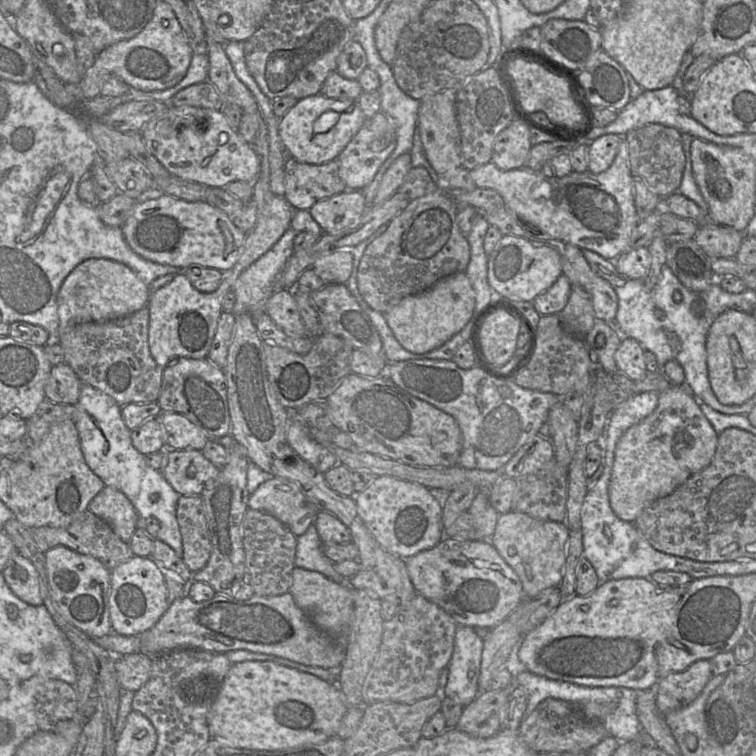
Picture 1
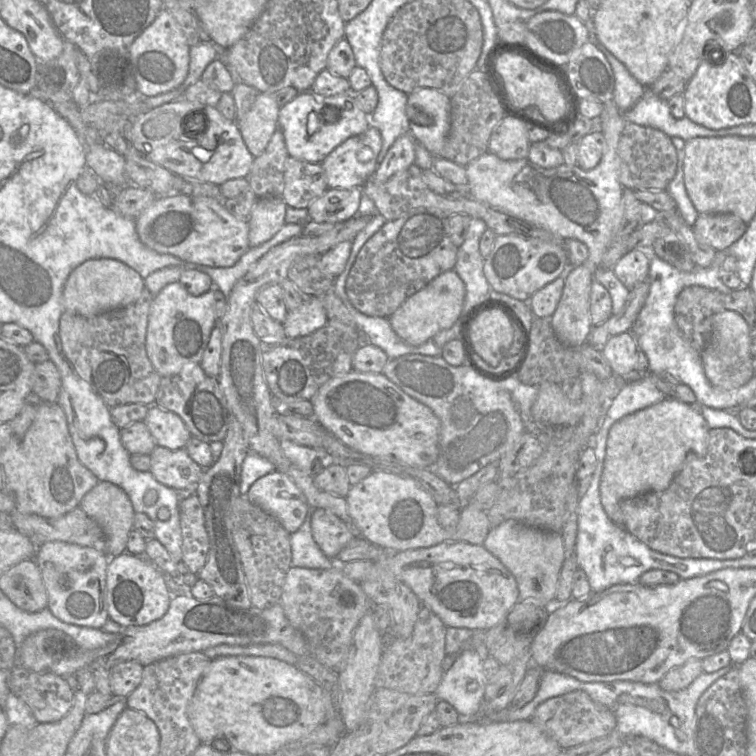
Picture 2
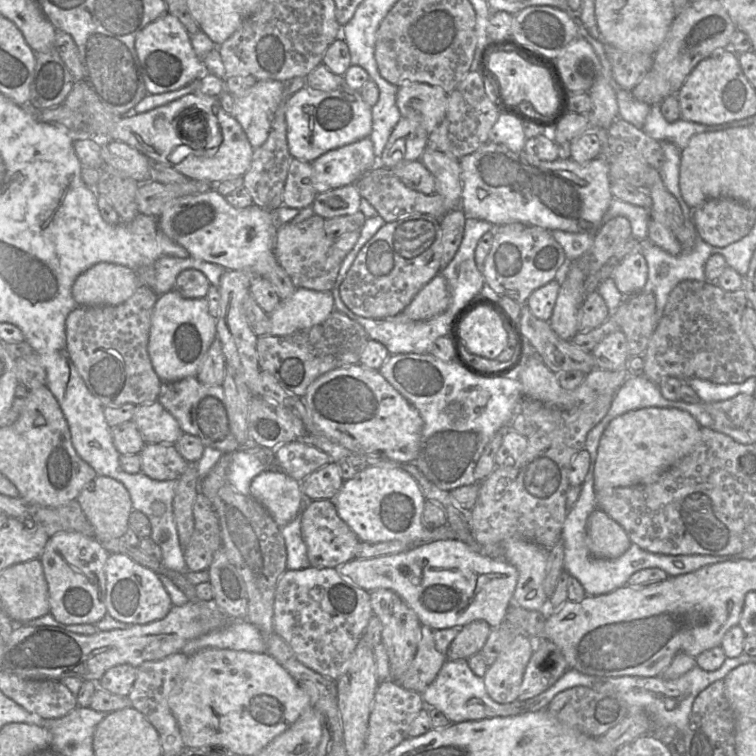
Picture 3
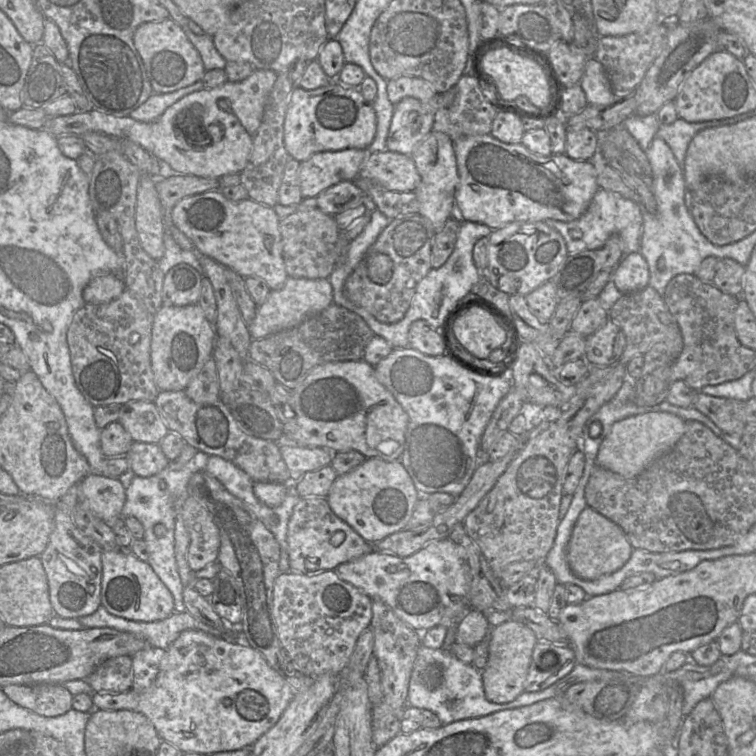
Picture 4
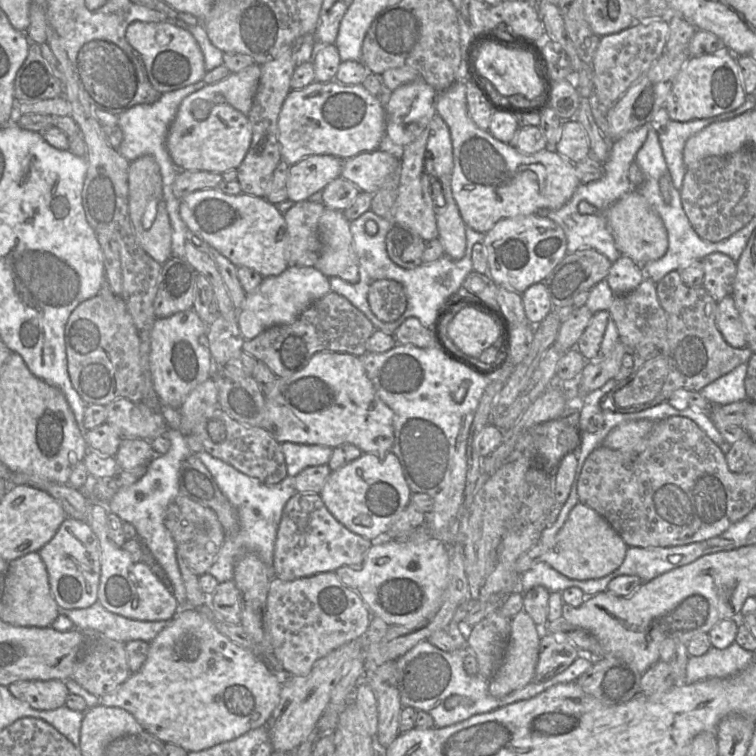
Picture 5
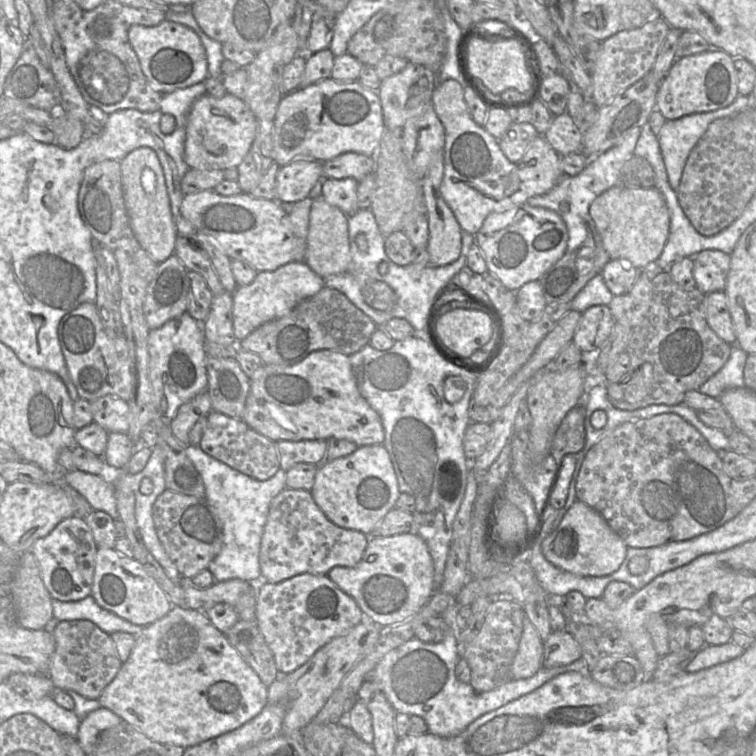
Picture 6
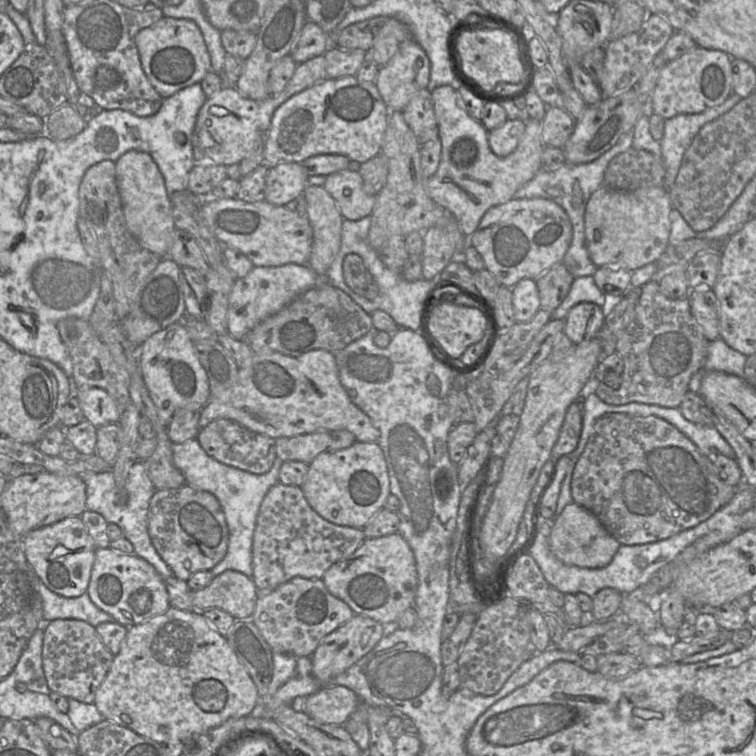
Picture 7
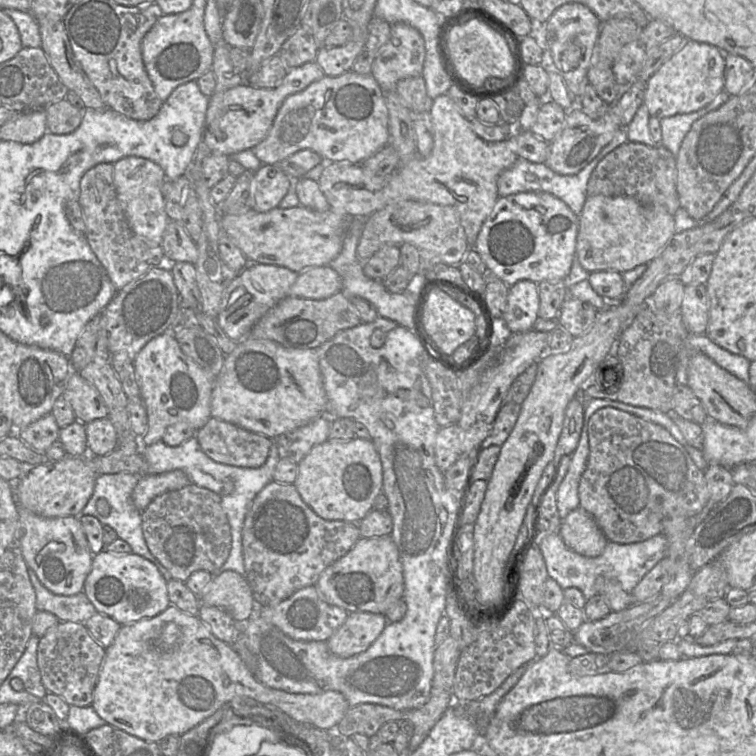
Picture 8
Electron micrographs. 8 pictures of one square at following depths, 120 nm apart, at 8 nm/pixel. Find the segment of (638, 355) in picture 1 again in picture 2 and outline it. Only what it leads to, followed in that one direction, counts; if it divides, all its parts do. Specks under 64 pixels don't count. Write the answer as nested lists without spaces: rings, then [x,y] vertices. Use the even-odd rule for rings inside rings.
[[[631,332],[609,338],[601,349],[614,375],[622,377],[635,376],[638,351],[635,337]]]

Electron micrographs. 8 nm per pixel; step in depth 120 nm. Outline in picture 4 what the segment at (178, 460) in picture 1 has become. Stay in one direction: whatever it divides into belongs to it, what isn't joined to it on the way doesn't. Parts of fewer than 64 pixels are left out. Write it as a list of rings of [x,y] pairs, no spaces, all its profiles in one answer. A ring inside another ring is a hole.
[[[133,441],[130,449],[124,455],[129,464],[129,471],[141,477],[158,474],[165,469],[169,460],[164,455],[159,444]]]

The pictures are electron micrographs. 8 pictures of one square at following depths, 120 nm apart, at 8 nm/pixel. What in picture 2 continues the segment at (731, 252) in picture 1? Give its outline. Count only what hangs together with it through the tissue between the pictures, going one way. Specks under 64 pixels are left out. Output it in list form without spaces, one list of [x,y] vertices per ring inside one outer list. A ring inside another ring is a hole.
[[[699,213],[693,225],[698,240],[716,251],[726,250],[746,229],[747,223],[731,213]]]

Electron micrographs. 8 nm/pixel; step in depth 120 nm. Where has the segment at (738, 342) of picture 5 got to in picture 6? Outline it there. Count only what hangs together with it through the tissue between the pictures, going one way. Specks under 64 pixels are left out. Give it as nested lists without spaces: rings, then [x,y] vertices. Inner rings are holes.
[[[724,291],[706,295],[706,321],[715,334],[729,345],[736,345],[736,335]]]

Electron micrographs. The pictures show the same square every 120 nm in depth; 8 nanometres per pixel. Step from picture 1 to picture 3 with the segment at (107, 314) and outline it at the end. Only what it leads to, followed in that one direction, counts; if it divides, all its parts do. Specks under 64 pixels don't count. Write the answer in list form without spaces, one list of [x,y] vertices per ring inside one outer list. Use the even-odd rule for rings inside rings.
[[[103,262],[77,277],[72,296],[78,306],[116,306],[128,300],[139,285],[132,269]]]

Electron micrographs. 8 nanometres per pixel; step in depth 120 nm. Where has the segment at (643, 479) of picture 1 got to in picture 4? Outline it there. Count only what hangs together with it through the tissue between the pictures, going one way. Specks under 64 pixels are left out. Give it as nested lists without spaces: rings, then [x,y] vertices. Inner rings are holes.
[[[647,412],[615,422],[602,441],[596,465],[624,478],[641,474],[654,460],[670,451],[685,431],[685,421],[669,412]],[[587,506],[573,527],[567,547],[567,560],[576,576],[594,580],[620,569],[630,558],[632,550],[626,534],[617,524]]]

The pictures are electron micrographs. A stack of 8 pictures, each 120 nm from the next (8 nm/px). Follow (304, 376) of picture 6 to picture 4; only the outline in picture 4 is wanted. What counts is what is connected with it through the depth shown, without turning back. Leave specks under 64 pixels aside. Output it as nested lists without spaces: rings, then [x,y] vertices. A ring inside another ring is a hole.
[[[363,359],[326,362],[314,367],[304,381],[292,390],[289,405],[294,415],[283,424],[283,435],[276,443],[301,447],[321,447],[336,452],[355,450],[367,458],[399,461],[404,449],[409,417],[392,393],[376,378],[374,366]]]

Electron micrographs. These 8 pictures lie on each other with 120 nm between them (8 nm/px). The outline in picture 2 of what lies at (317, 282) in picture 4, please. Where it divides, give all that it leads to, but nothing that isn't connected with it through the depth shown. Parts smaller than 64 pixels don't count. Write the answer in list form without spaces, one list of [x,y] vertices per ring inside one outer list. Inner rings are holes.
[[[305,297],[302,304],[288,311],[282,323],[287,338],[306,336],[323,327],[328,321],[327,313],[319,297]]]

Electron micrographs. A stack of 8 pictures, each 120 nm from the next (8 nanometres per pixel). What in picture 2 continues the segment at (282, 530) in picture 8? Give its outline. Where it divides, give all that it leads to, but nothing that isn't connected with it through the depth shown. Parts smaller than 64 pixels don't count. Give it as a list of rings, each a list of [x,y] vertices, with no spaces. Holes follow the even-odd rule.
[[[323,508],[313,510],[311,530],[321,551],[333,560],[355,538],[353,529],[331,511]]]

